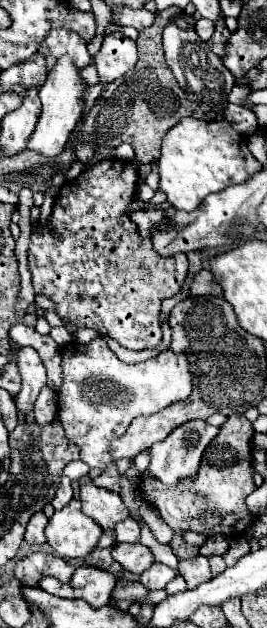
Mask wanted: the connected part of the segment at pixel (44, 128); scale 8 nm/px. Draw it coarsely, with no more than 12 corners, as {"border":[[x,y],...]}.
{"border":[[60,57],[40,87],[28,149],[56,157],[82,117],[86,83]]}

